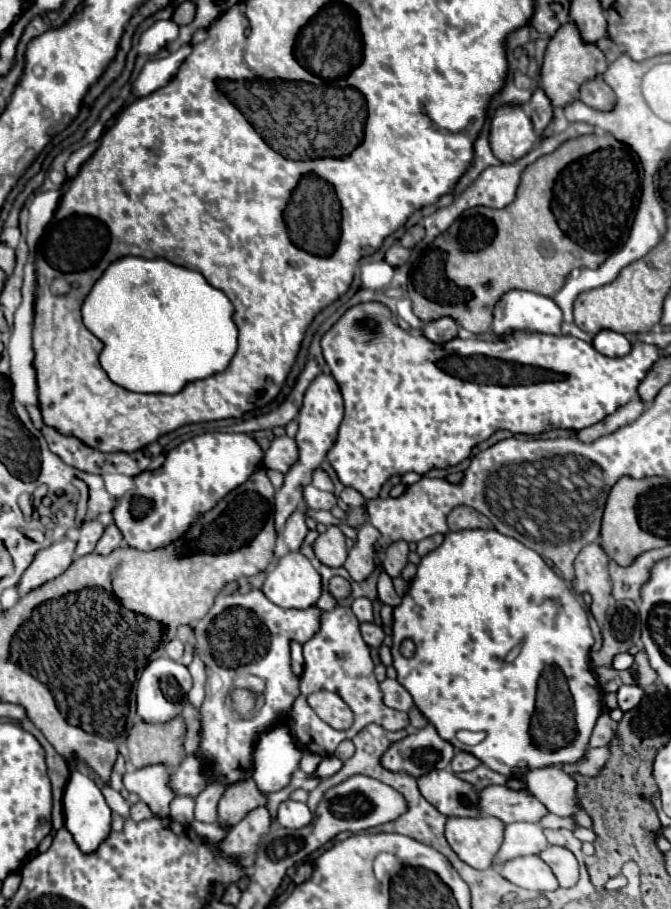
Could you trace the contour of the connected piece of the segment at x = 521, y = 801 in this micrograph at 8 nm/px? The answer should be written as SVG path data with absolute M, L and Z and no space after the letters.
M491 785L477 793L481 815L499 817L503 823L529 821L537 823L547 815L547 807L529 791L509 791L505 785Z

